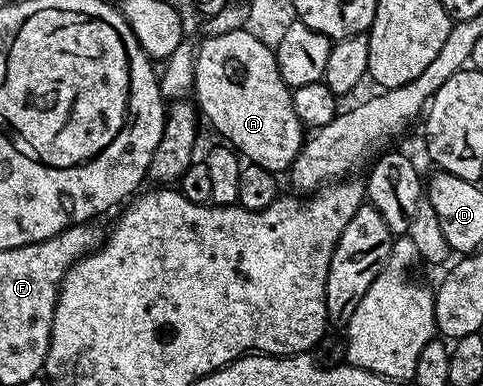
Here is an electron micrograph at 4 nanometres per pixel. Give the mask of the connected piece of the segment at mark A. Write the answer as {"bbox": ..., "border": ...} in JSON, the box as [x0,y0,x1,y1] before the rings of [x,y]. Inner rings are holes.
{"bbox":[192,27,304,174],"border":[[[244,27],[230,33],[207,35],[203,40],[203,44],[197,45],[192,96],[205,123],[207,120],[226,139],[223,141],[233,145],[249,163],[264,166],[264,170],[275,174],[285,173],[290,163],[300,154],[304,143],[304,129],[300,118],[296,118],[296,110],[290,97],[292,89],[280,74],[274,49],[254,38]]]}

